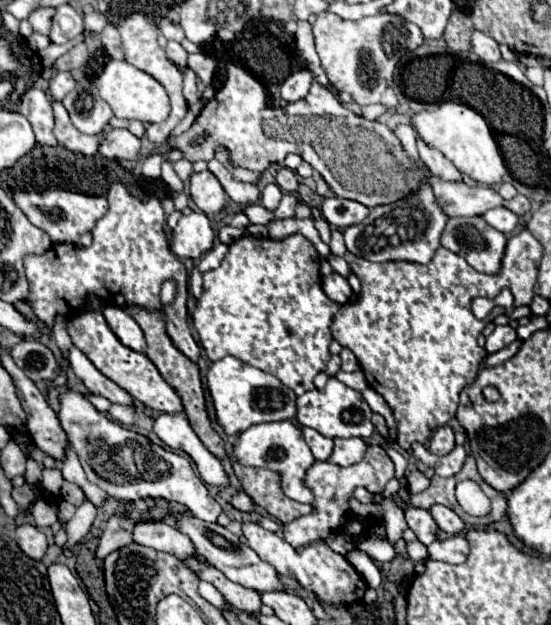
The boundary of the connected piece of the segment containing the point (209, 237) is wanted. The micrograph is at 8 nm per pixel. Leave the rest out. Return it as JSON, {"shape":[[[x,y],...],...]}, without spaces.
{"shape":[[[193,211],[181,215],[177,227],[173,229],[171,251],[181,259],[199,259],[213,247],[215,233],[205,213]]]}

